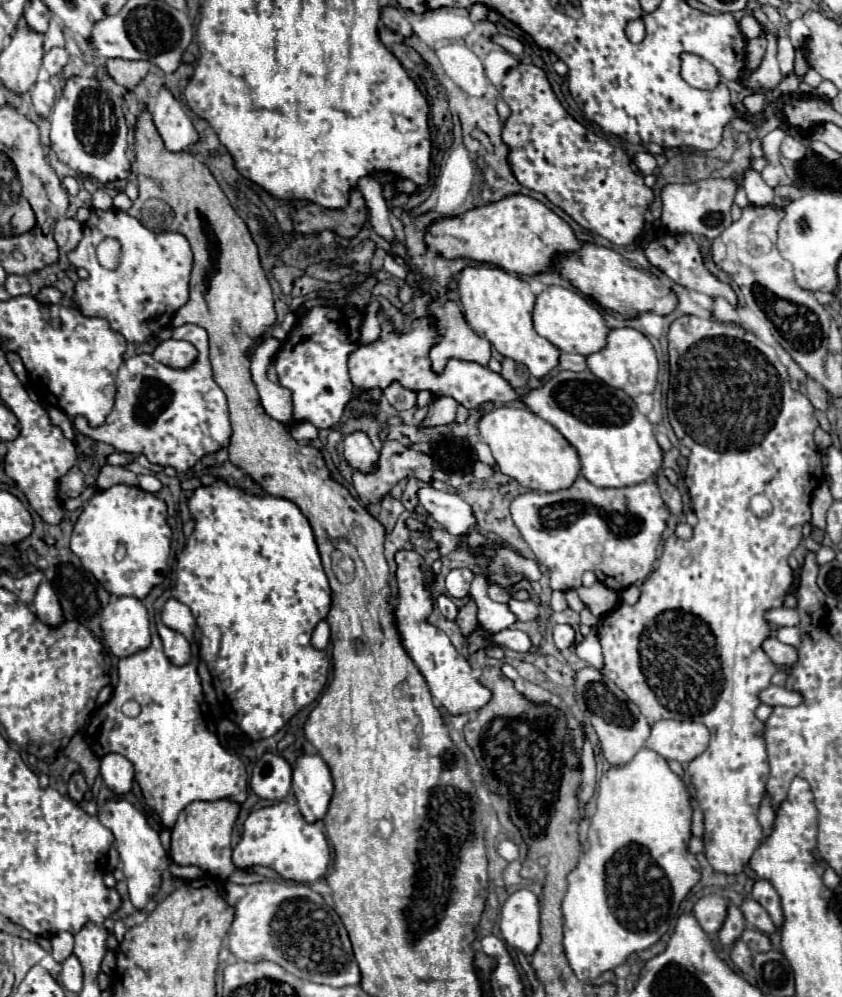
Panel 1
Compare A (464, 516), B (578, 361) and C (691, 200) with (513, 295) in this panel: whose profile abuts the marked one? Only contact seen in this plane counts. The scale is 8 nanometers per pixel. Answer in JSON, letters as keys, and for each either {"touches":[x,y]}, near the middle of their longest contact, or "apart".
{"A":"apart","B":{"touches":[558,360]},"C":"apart"}

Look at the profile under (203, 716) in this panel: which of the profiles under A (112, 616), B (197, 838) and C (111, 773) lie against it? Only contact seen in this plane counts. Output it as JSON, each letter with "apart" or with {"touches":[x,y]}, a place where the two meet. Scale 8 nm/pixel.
{"A":{"touches":[136,651]},"B":{"touches":[203,800]},"C":{"touches":[126,758]}}

